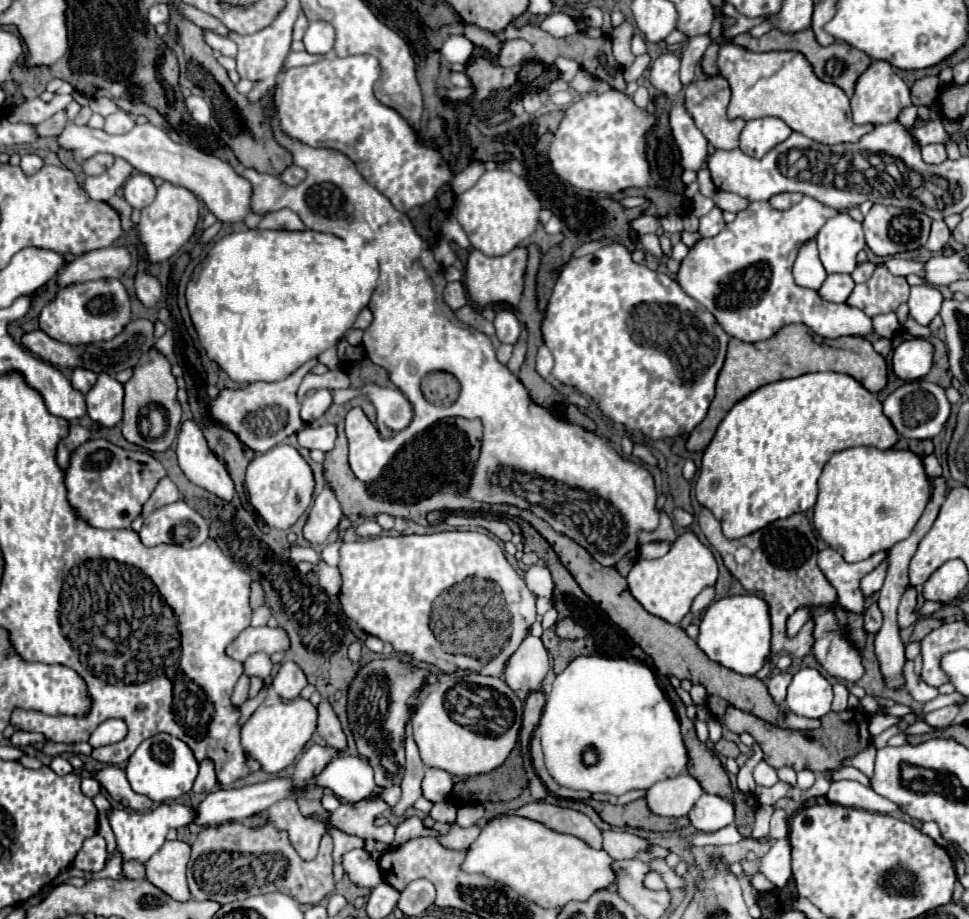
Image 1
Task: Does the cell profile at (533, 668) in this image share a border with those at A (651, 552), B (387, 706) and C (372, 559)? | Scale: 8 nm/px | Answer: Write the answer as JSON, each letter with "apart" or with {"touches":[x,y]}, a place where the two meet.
{"A":"apart","B":"apart","C":{"touches":[511,654]}}

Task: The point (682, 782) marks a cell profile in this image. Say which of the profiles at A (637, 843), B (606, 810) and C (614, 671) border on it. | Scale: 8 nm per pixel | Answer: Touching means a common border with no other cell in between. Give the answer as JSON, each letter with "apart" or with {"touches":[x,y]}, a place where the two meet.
{"A":"apart","B":{"touches":[660,815]},"C":{"touches":[666,778]}}

